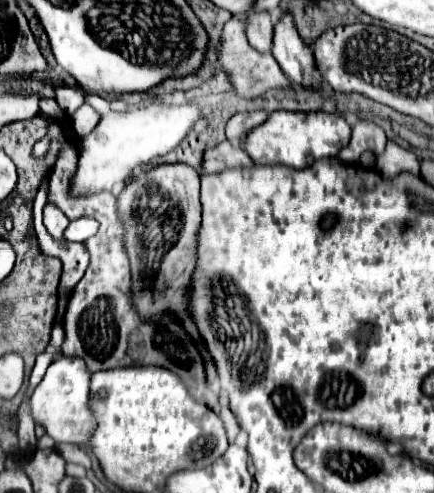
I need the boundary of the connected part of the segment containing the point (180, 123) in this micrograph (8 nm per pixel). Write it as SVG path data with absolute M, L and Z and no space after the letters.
M98 101L98 113L102 121L98 127L82 139L80 155L78 155L78 171L72 181L70 195L84 197L100 191L116 191L122 181L138 167L140 163L150 163L154 157L168 155L174 151L190 133L190 129L202 119L198 103L154 103L146 109L128 111L128 113L112 113L108 101Z

